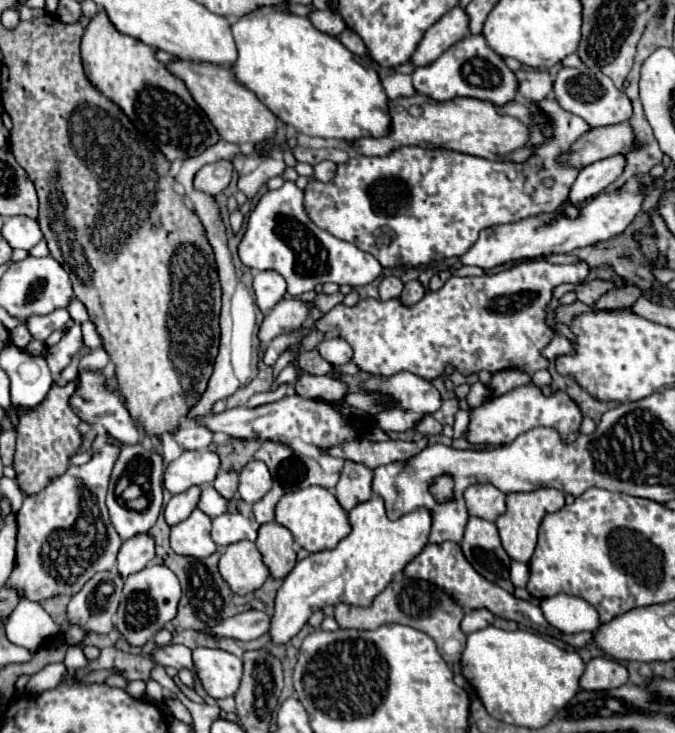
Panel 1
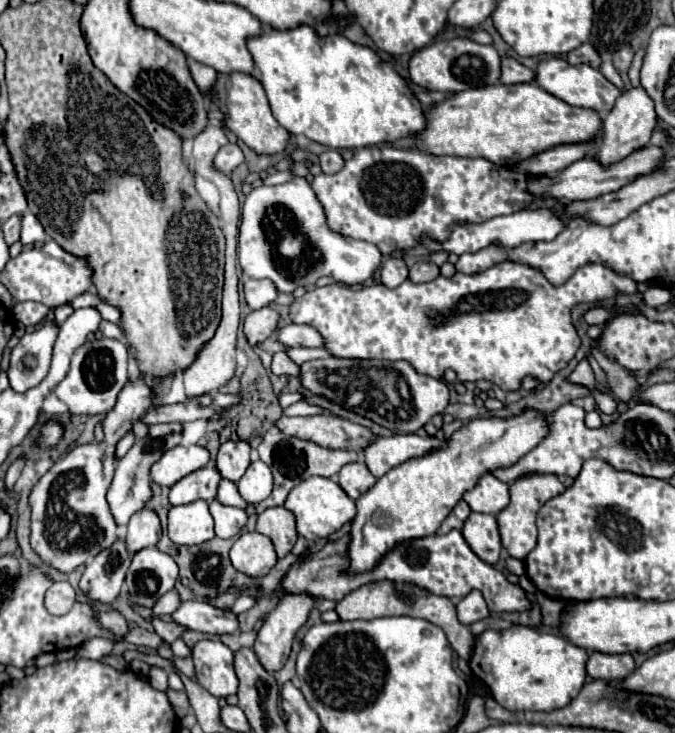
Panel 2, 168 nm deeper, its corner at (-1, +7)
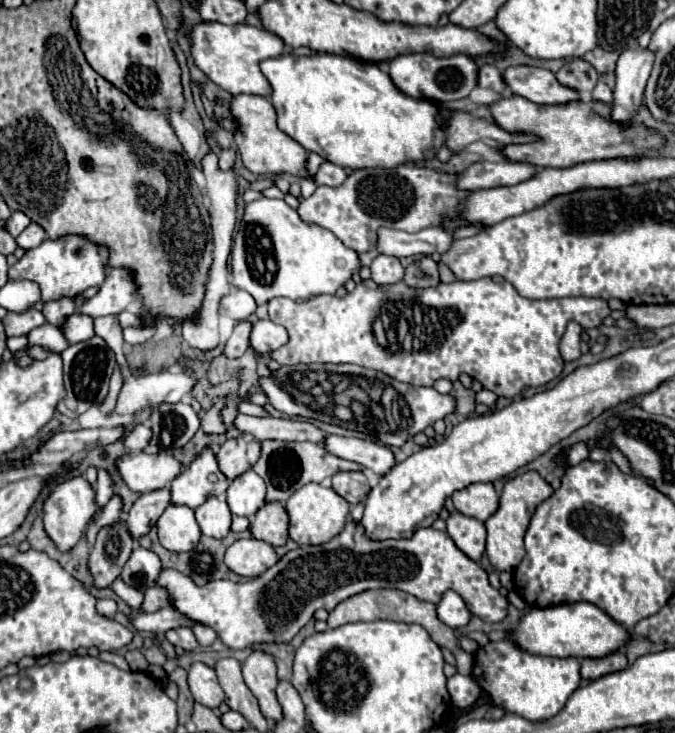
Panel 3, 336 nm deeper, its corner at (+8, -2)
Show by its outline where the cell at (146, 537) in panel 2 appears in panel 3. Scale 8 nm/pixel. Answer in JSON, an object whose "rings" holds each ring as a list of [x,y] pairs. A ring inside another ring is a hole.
{"rings":[[[166,487],[142,493],[132,505],[128,519],[126,519],[132,535],[136,539],[146,535],[156,525],[158,517],[166,511],[168,505],[170,505],[170,491]]]}

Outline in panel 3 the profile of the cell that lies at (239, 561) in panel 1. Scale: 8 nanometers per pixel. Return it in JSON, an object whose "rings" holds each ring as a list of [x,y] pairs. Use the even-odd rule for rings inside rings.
{"rings":[[[238,539],[234,541],[224,557],[224,563],[242,577],[256,577],[278,561],[278,555],[272,545],[260,539]]]}

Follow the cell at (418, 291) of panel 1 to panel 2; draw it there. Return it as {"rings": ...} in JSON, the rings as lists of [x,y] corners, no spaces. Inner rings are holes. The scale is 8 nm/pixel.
{"rings":[[[417,262],[411,270],[409,270],[409,280],[415,284],[423,284],[423,282],[431,282],[439,276],[439,266],[431,264],[431,262]]]}

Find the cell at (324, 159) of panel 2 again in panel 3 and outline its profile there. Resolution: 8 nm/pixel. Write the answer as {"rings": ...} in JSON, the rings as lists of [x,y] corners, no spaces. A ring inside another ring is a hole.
{"rings":[[[324,161],[324,163],[320,165],[320,169],[318,169],[318,173],[314,175],[314,181],[316,181],[316,185],[338,187],[338,185],[344,183],[346,177],[348,177],[348,175],[346,175],[346,171],[344,171],[342,167],[338,167],[338,165],[330,163],[330,161]]]}

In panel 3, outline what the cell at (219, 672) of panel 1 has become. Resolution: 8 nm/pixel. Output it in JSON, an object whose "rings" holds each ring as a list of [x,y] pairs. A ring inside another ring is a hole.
{"rings":[[[194,663],[188,671],[188,685],[194,695],[194,701],[204,707],[218,707],[224,701],[224,691],[218,683],[218,677],[212,667],[204,663]]]}

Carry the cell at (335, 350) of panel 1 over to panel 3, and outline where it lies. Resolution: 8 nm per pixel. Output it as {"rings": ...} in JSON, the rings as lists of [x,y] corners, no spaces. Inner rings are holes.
{"rings":[[[260,319],[252,325],[250,345],[254,347],[256,353],[268,353],[272,349],[278,349],[286,341],[288,341],[288,333],[284,331],[284,327],[272,323],[270,319],[264,319],[264,321]]]}

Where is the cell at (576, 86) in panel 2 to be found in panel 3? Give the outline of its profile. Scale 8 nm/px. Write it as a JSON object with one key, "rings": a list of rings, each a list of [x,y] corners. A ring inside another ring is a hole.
{"rings":[[[508,67],[502,73],[506,87],[520,97],[526,97],[540,105],[554,105],[554,103],[568,103],[578,99],[578,93],[560,85],[556,75],[548,69],[540,67]]]}

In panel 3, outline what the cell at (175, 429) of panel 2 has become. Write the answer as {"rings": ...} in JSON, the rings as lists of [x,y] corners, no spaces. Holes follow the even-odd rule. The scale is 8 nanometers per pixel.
{"rings":[[[134,425],[126,435],[124,435],[124,447],[126,451],[144,451],[148,445],[152,431],[146,425]]]}

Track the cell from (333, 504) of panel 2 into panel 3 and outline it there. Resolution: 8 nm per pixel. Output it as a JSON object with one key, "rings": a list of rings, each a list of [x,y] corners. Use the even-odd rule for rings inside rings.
{"rings":[[[308,483],[298,489],[286,503],[286,511],[290,515],[290,537],[298,545],[322,545],[336,537],[346,523],[348,515],[348,501],[340,497],[334,489],[326,489],[318,483]]]}

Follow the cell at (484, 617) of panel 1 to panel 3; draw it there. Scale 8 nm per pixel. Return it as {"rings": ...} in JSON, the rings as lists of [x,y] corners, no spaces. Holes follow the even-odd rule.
{"rings":[[[446,591],[440,599],[440,603],[436,605],[436,613],[438,619],[442,623],[446,623],[448,627],[456,629],[456,627],[464,627],[470,621],[470,611],[464,605],[462,597],[456,595],[454,591]]]}

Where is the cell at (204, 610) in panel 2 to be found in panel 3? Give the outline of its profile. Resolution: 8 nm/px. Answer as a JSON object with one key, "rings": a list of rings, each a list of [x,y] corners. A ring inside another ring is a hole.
{"rings":[[[172,605],[168,607],[162,607],[158,611],[152,611],[152,613],[146,613],[146,611],[134,611],[130,615],[130,621],[132,625],[138,629],[138,631],[148,631],[148,633],[158,633],[158,631],[170,631],[170,629],[176,629],[176,627],[194,627],[194,621],[188,619],[186,615],[178,613]]]}

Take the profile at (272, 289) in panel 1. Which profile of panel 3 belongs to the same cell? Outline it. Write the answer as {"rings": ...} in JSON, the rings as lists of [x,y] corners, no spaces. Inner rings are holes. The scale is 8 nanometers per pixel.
{"rings":[[[234,291],[220,299],[220,315],[226,315],[234,321],[244,321],[254,311],[256,311],[256,303],[246,291]]]}

